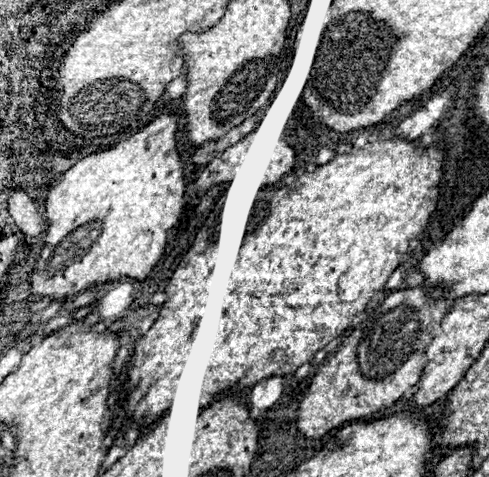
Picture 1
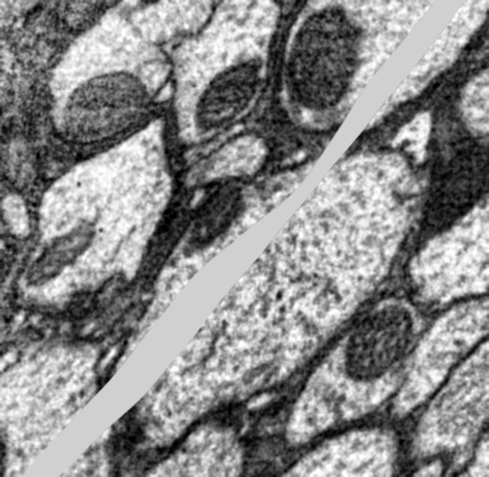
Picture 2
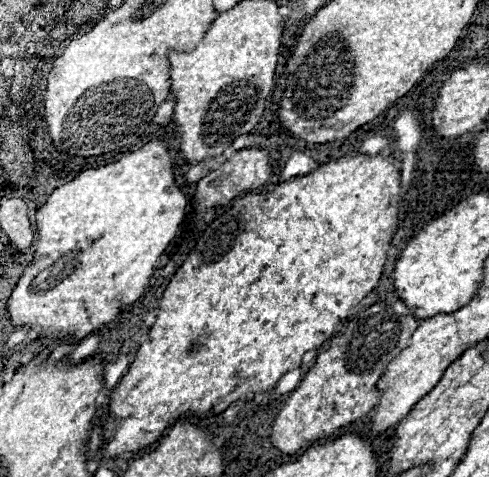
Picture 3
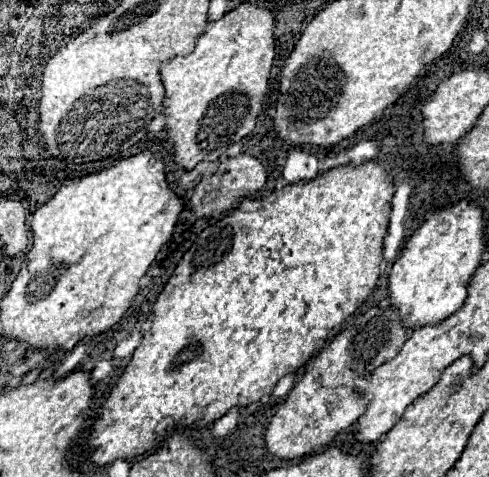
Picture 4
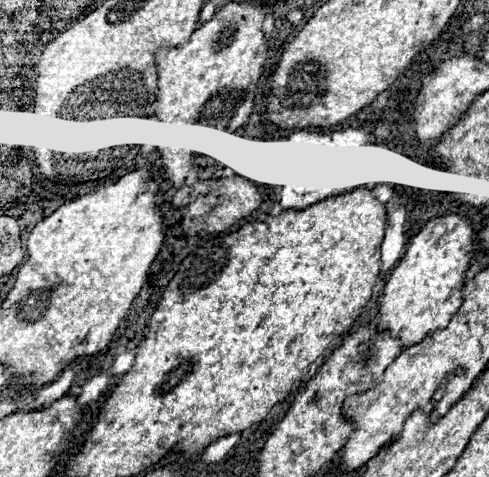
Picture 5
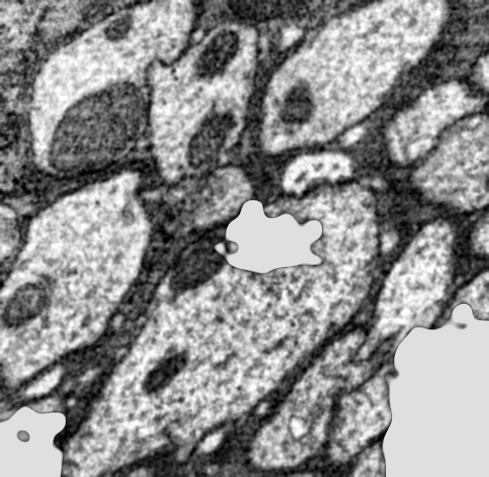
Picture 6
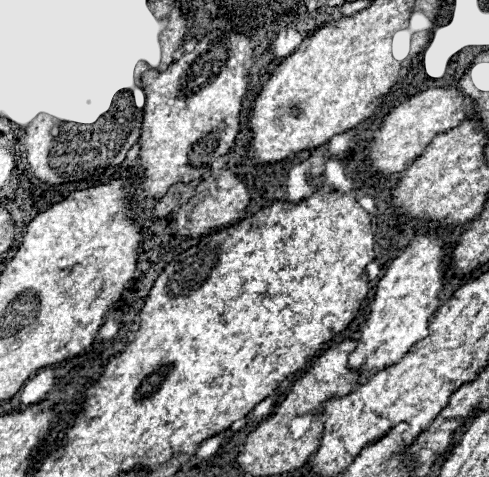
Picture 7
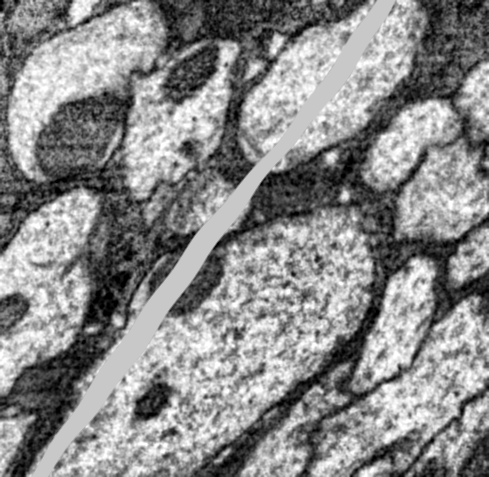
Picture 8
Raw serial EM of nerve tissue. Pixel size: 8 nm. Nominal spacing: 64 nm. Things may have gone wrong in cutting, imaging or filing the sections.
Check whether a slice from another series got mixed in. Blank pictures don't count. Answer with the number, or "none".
none

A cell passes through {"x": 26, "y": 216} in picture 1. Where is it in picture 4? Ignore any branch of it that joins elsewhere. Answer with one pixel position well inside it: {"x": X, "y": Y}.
{"x": 8, "y": 219}

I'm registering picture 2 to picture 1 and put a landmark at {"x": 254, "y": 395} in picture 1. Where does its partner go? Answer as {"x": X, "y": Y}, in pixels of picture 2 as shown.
{"x": 251, "y": 399}

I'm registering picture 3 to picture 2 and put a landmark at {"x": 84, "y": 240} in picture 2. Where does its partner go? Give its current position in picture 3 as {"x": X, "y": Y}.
{"x": 92, "y": 246}

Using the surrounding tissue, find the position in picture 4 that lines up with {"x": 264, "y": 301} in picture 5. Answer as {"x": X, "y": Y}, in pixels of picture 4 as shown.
{"x": 265, "y": 289}

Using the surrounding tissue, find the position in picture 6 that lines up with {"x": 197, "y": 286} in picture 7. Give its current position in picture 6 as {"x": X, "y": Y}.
{"x": 197, "y": 286}

